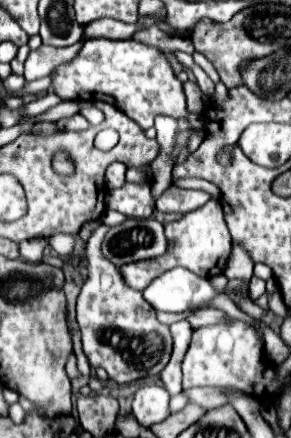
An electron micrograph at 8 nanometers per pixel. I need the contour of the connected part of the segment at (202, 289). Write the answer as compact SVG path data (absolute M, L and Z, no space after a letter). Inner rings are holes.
M174 268L164 272L156 282L144 290L144 298L164 312L186 312L198 308L212 308L212 300L218 296L208 278L196 278L186 268Z

